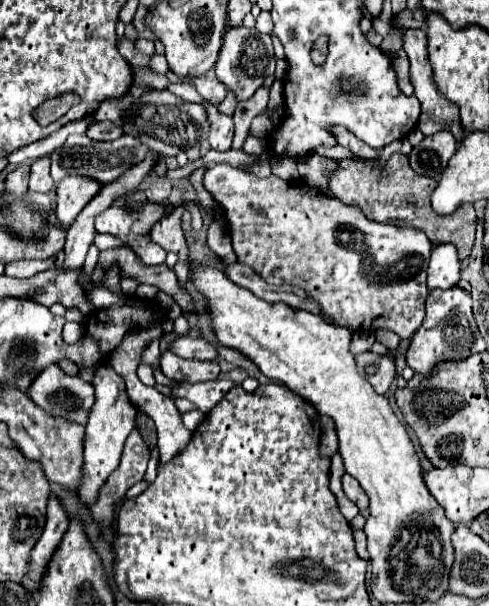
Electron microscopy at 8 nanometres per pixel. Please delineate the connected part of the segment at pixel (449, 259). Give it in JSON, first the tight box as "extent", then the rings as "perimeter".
{"extent":[427,244,461,290],"perimeter":[[[451,244],[435,246],[429,268],[427,268],[427,288],[447,290],[455,286],[459,280],[459,268],[461,268],[461,262],[457,258],[455,246]]]}

